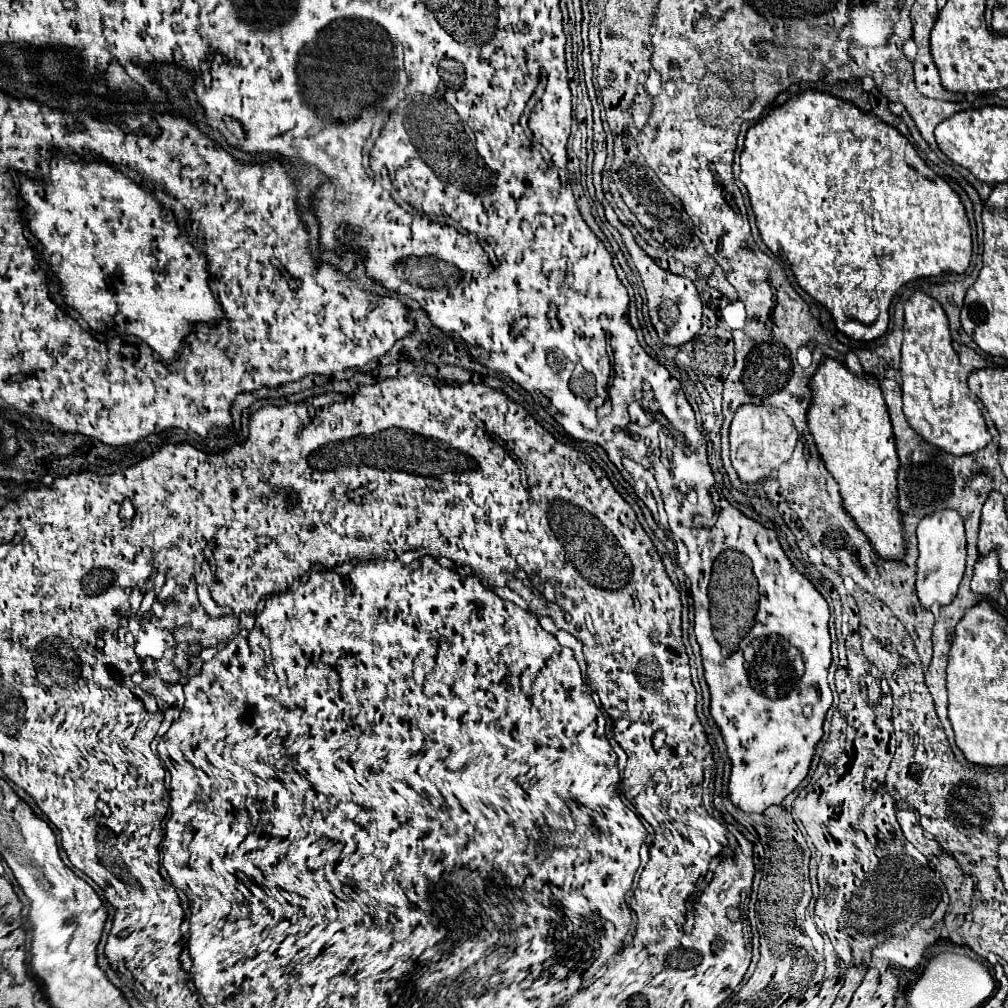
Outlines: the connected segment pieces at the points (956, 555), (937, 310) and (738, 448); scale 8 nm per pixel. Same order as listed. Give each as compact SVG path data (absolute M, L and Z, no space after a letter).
M941 510L925 516L917 526L917 540L919 540L919 560L917 560L917 596L921 600L921 606L929 608L931 604L949 604L953 596L957 594L959 582L965 572L965 528L963 518L957 510Z
M915 292L905 302L905 326L901 348L901 392L903 412L909 426L929 444L955 454L971 454L985 448L991 442L991 434L985 426L985 418L979 406L965 394L959 382L959 356L951 346L949 320L941 304Z
M745 404L735 412L729 426L731 464L743 484L755 484L777 470L779 464L791 458L795 442L797 430L793 428L793 420L789 420L789 416L775 406Z

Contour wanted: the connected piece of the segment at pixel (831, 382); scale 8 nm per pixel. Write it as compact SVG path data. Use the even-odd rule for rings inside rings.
M823 358L809 380L809 388L813 388L813 396L807 424L825 468L841 488L843 506L855 520L857 528L865 532L877 556L883 560L903 560L905 530L897 508L899 456L877 378L867 372L855 374L845 364L833 358Z

